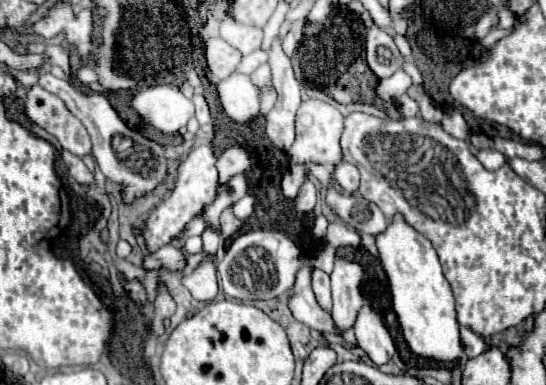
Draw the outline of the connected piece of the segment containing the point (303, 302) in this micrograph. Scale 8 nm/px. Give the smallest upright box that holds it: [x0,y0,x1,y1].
[289,264,333,332]

